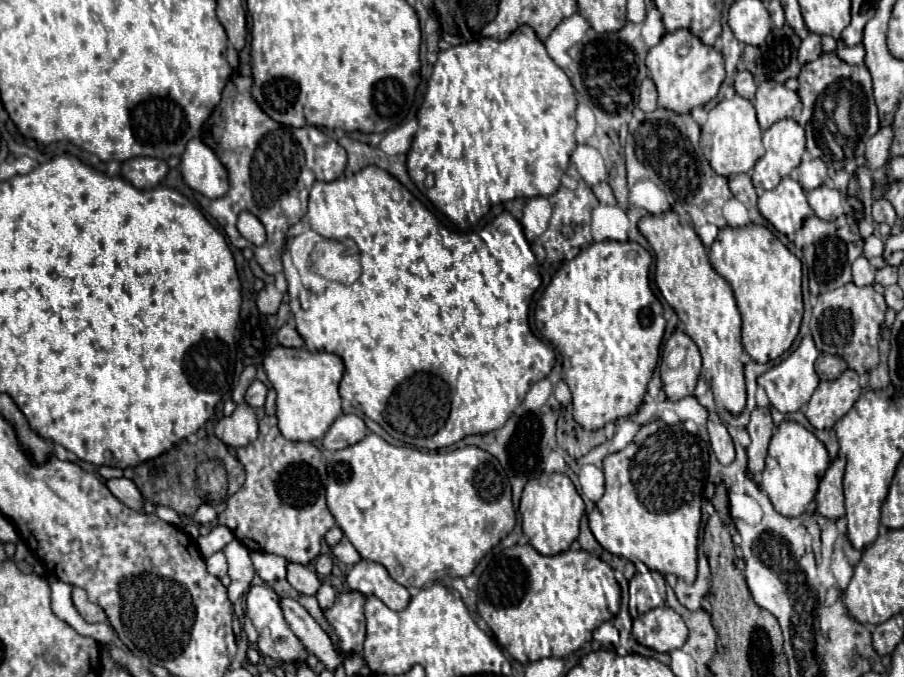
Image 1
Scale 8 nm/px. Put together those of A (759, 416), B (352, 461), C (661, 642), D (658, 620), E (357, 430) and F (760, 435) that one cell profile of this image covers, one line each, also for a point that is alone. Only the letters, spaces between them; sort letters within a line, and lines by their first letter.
A F
B
C D
E

